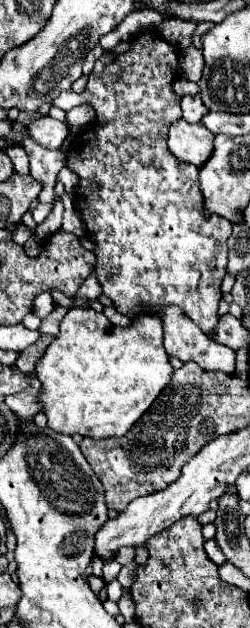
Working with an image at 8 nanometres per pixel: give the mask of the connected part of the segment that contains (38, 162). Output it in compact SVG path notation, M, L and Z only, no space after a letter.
M23 133L23 141L21 141L23 149L29 155L29 173L33 179L37 179L39 183L43 183L43 191L39 195L41 203L53 203L53 187L57 183L57 173L65 167L65 153L63 151L49 151L41 145L37 145L29 133Z

